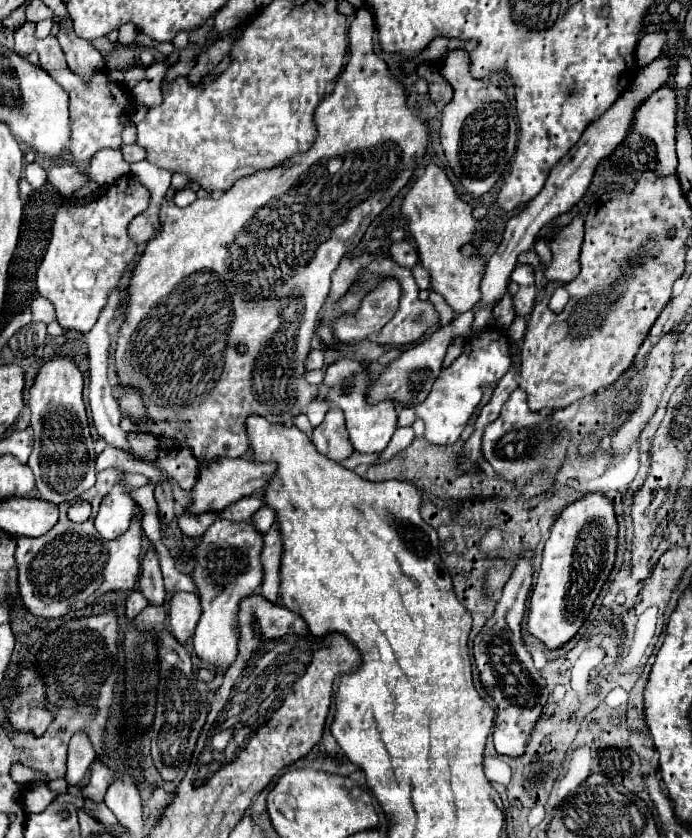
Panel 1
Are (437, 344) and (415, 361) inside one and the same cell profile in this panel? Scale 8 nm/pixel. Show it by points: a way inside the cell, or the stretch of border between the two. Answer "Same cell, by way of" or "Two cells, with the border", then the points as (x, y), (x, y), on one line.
Same cell, by way of (425, 349)

